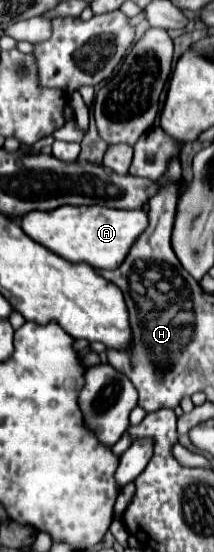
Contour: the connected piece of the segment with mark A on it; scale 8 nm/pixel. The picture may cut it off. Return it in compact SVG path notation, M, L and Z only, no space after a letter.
M64 205L58 207L56 211L30 211L28 215L22 217L20 227L28 237L40 241L44 247L48 247L50 251L58 253L60 257L72 263L86 261L96 269L116 269L122 265L136 239L148 229L148 213L144 209L110 209L104 205L80 205L80 207Z

